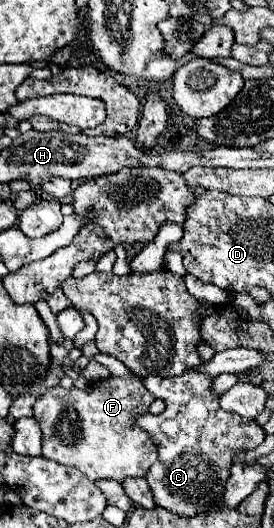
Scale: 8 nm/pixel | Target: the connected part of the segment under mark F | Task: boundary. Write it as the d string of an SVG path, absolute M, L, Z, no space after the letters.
M108 377L104 381L92 383L90 391L82 391L72 387L70 391L56 385L48 389L36 403L34 403L34 419L40 423L42 429L42 455L54 459L62 465L72 465L82 471L88 479L116 479L122 481L126 477L144 477L152 463L158 457L156 445L150 441L148 433L144 433L138 425L134 425L134 415L148 413L150 403L154 401L152 393L144 389L140 377L122 379L122 377Z

